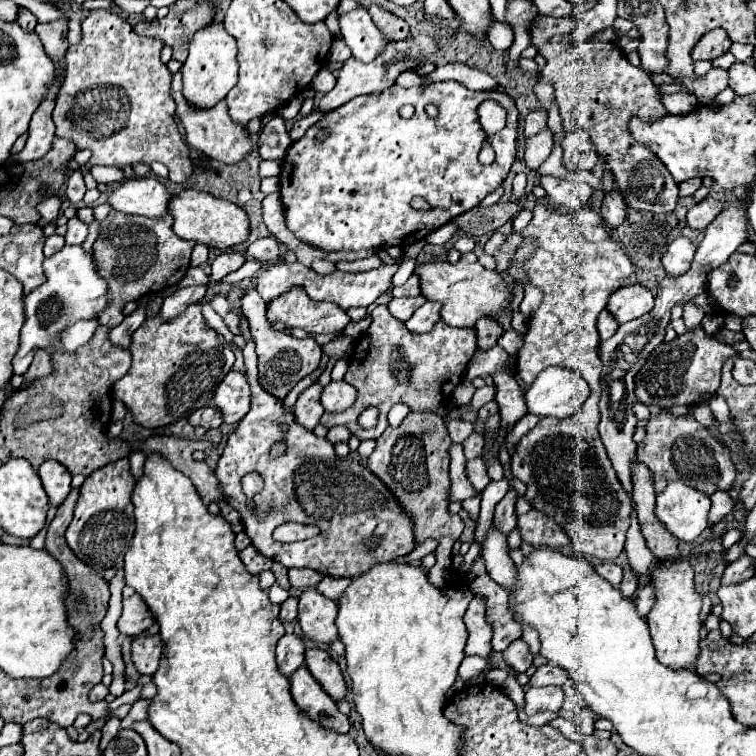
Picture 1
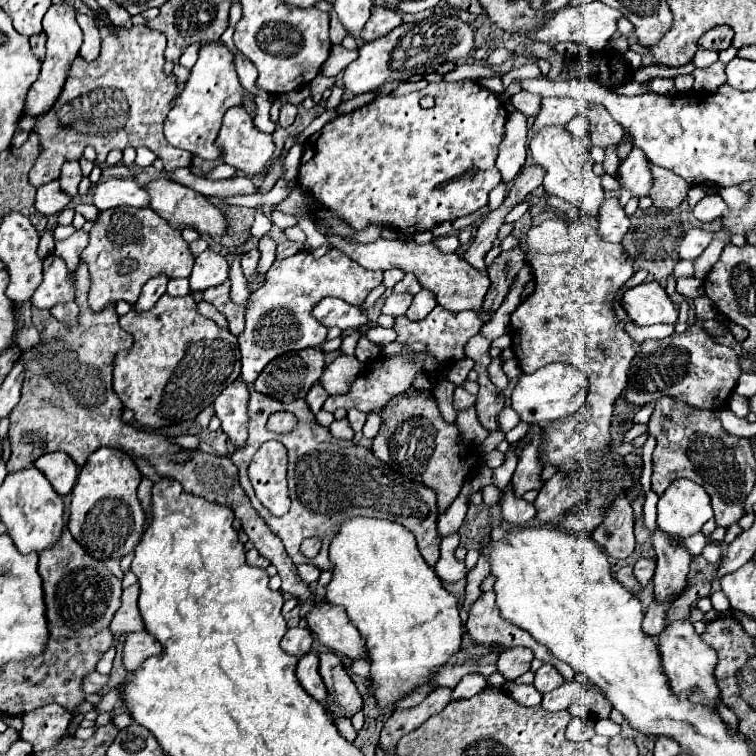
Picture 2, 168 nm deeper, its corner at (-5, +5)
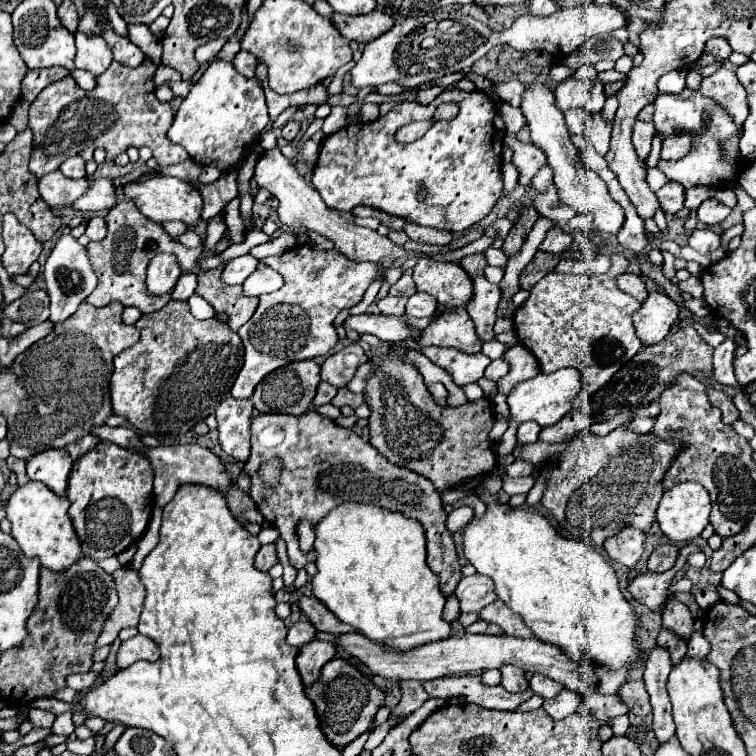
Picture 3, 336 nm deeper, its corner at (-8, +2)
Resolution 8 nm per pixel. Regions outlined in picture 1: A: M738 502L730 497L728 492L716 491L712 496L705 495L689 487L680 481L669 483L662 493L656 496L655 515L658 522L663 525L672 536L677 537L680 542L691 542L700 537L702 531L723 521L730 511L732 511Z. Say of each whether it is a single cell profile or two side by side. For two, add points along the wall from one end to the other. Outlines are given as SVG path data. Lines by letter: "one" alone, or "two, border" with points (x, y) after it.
A: two, border (710, 496), (710, 507), (707, 512), (707, 523), (709, 526)

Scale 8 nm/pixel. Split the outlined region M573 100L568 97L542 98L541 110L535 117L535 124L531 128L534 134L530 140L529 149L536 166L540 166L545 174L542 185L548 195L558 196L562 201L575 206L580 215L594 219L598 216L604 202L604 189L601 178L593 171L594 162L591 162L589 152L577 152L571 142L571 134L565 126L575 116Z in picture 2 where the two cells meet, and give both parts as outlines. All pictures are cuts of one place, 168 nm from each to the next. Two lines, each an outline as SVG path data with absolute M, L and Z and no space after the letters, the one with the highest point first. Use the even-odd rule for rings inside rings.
M568 97L542 98L541 110L535 117L535 124L531 132L537 135L547 127L565 127L575 116L573 104L575 102Z
M547 127L534 135L529 149L536 166L540 166L545 174L542 185L548 195L558 196L562 201L575 206L580 215L594 219L598 216L604 202L604 189L601 178L593 171L589 152L577 152L571 142L571 134L565 127Z

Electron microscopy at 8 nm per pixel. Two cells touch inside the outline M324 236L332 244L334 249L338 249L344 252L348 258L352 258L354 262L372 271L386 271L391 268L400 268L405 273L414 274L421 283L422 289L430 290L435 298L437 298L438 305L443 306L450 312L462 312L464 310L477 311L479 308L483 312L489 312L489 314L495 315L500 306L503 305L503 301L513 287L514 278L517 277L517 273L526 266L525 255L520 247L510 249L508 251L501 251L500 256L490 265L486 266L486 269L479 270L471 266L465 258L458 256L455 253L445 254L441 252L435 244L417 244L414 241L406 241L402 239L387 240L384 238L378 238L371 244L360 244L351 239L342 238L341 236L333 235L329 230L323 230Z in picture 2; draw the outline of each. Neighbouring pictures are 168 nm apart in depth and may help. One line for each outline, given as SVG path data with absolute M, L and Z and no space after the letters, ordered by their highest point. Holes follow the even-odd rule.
M327 229L323 230L323 234L334 249L344 252L348 258L352 258L367 270L386 271L400 268L405 273L414 274L421 283L422 289L430 290L437 298L438 305L450 312L479 310L491 286L491 279L488 278L486 269L475 269L465 258L455 253L445 254L432 243L419 245L414 241L387 240L380 237L371 244L360 244L351 239L333 235Z
M520 247L501 251L500 256L490 265L486 266L491 286L483 301L481 310L495 315L503 301L513 287L517 273L526 266L525 255Z

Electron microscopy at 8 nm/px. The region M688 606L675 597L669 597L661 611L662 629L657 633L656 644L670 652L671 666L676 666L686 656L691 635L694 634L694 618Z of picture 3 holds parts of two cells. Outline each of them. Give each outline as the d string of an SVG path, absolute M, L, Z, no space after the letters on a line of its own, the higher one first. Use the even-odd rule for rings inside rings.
M669 597L661 611L662 628L669 629L689 642L691 635L694 634L694 618L688 606L681 603L675 597Z
M662 628L657 633L656 644L670 652L672 667L682 661L682 658L686 656L688 650L686 640L665 628Z

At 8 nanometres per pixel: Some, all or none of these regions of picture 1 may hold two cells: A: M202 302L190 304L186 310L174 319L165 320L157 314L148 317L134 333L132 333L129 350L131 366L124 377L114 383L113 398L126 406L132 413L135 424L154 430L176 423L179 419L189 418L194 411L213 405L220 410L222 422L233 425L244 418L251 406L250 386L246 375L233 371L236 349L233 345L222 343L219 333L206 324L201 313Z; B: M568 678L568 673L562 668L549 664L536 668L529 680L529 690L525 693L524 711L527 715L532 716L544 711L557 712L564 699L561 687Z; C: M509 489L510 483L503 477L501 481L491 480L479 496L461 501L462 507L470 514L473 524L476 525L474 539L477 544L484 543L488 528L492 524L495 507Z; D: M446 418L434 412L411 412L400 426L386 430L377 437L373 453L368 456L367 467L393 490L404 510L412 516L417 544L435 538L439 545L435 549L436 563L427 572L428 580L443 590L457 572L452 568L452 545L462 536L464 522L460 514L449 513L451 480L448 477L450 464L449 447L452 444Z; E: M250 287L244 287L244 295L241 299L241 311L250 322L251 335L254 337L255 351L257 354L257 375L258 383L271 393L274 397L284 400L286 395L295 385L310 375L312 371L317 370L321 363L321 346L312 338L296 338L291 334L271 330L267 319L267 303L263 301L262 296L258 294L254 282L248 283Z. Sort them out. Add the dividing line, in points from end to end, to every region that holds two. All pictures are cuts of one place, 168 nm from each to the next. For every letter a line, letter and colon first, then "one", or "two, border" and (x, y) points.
A: two, border (231, 369), (215, 388), (210, 400), (211, 404)
B: two, border (560, 687), (548, 685), (529, 688)
C: two, border (480, 495), (480, 506), (476, 524)
D: one
E: one

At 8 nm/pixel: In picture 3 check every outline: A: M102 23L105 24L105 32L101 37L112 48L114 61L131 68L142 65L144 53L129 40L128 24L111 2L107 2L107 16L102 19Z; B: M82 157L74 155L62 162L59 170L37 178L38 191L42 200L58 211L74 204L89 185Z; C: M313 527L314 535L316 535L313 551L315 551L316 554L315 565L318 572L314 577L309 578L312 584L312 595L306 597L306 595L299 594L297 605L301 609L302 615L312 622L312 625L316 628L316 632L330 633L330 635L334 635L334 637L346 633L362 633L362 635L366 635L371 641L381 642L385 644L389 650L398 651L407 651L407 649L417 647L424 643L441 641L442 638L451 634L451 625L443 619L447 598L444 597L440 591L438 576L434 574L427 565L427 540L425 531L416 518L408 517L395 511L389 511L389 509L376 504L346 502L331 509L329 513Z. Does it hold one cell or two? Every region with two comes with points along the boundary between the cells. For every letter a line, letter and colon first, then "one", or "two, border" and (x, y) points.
A: two, border (107, 17), (113, 30), (119, 36), (126, 36), (128, 38)
B: two, border (58, 170), (70, 178), (86, 178)
C: two, border (312, 594), (335, 616), (346, 622), (355, 631)

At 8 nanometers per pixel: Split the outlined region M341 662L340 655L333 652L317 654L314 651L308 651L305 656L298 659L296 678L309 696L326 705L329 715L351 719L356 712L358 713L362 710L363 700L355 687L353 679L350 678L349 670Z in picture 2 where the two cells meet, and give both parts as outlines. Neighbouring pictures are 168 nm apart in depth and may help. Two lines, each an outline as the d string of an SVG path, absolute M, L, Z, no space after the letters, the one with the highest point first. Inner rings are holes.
M308 651L305 656L298 659L296 678L309 696L323 705L328 705L327 687L318 672L319 662L319 655L314 651Z
M323 652L319 655L318 672L328 691L329 715L350 718L362 710L363 700L350 673L341 663L341 657L333 652Z

